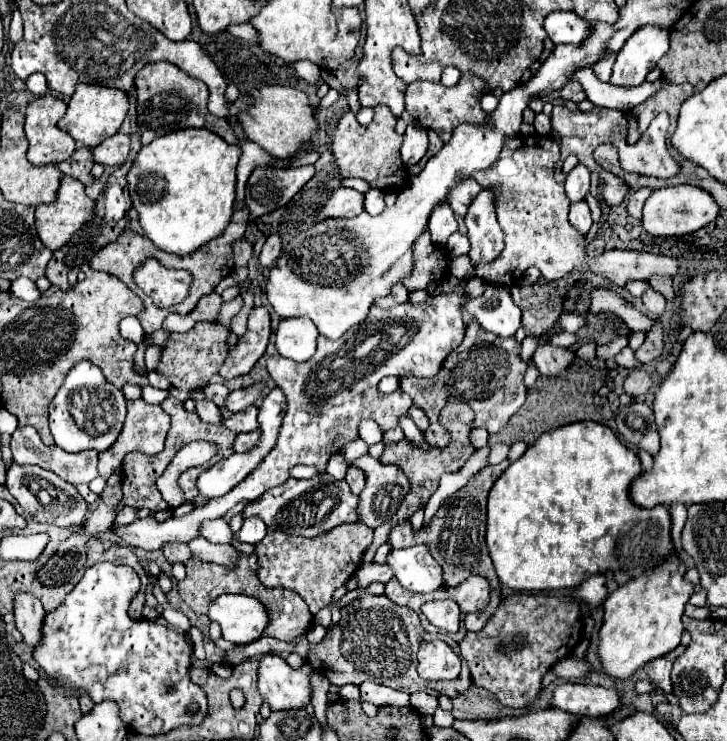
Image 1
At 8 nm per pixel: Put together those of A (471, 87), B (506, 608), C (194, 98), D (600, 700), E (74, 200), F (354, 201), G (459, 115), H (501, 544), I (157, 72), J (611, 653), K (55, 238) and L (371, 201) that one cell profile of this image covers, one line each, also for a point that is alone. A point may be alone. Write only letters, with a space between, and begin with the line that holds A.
A G
B
C I
D
E K
F
H
J
L

